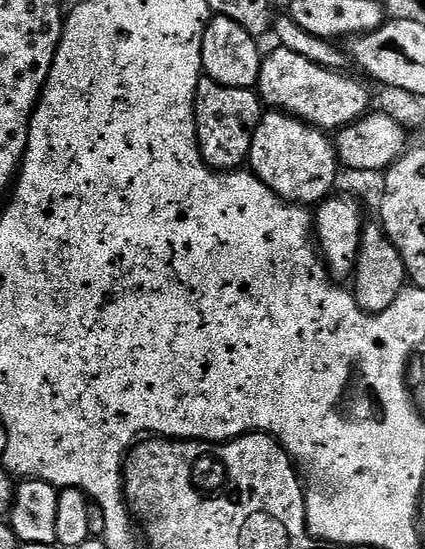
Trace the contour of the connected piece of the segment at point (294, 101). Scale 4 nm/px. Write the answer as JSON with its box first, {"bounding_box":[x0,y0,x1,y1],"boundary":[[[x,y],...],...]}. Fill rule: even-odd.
{"bounding_box":[257,46,371,133],"boundary":[[[276,46],[274,50],[272,55],[268,54],[264,58],[257,84],[257,94],[268,108],[302,119],[304,123],[318,127],[324,133],[338,132],[340,127],[348,127],[353,121],[368,114],[370,107],[367,106],[371,103],[371,95],[365,84],[350,79],[343,71],[330,71],[327,67],[309,61],[309,57],[300,57],[299,54],[293,53],[293,49]]]}

